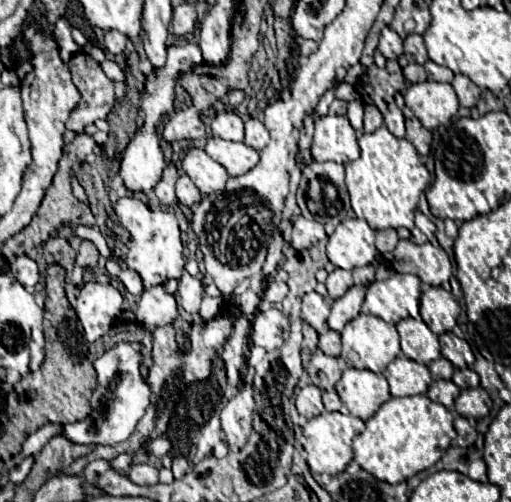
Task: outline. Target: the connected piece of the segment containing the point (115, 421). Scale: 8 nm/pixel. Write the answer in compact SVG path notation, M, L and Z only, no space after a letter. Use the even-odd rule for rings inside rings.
M118 343L112 349L108 349L102 357L94 361L94 369L98 373L98 391L94 411L90 417L86 417L80 423L64 425L64 437L68 437L72 443L94 443L94 445L118 445L126 441L136 423L142 419L148 403L150 403L150 385L140 373L142 367L142 345L140 343Z

